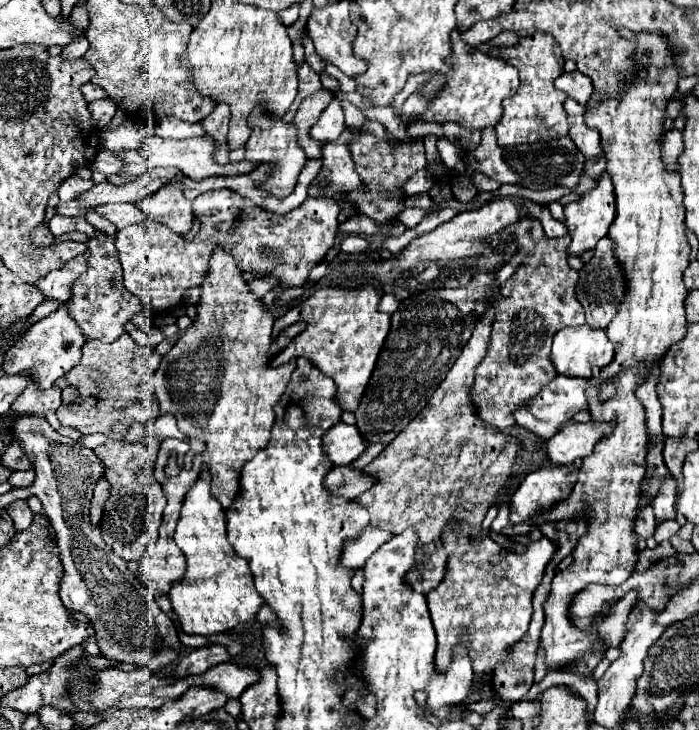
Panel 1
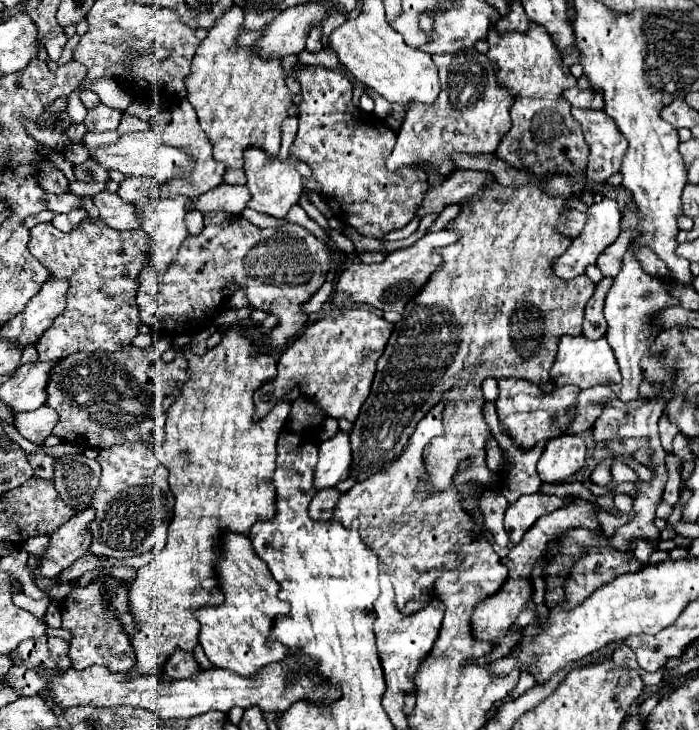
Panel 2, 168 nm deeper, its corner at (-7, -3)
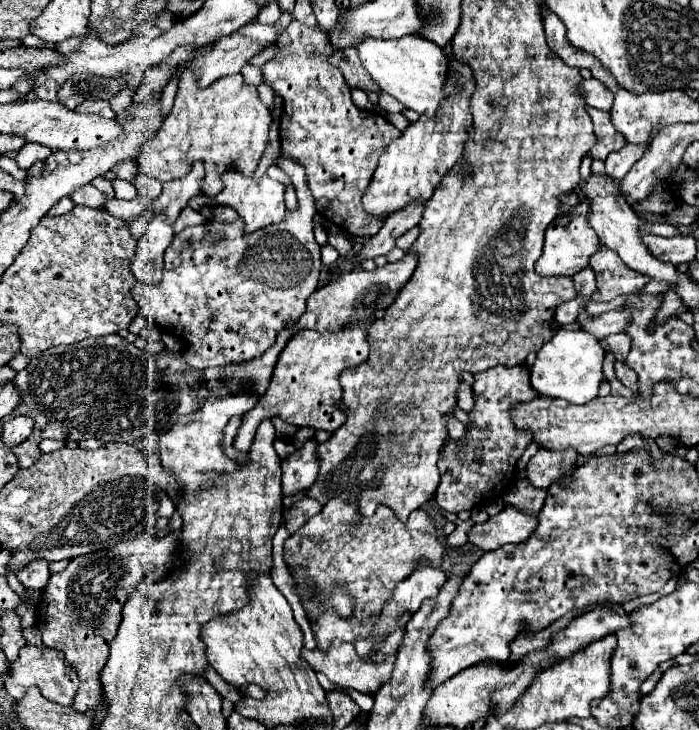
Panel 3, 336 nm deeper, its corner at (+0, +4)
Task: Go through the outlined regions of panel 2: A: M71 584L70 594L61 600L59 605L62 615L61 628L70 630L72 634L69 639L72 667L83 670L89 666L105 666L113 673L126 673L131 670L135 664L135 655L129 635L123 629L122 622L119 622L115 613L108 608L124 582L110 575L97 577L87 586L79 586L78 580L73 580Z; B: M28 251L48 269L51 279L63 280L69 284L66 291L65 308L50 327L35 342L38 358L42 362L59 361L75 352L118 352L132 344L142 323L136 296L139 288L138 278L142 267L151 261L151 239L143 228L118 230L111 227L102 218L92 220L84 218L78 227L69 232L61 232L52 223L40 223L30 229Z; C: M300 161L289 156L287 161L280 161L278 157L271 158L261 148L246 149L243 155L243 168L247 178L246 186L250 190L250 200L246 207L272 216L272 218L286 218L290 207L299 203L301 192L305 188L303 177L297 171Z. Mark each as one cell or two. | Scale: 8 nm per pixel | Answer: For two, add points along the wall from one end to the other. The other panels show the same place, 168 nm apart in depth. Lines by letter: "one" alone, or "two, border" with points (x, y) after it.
A: one
B: one
C: one

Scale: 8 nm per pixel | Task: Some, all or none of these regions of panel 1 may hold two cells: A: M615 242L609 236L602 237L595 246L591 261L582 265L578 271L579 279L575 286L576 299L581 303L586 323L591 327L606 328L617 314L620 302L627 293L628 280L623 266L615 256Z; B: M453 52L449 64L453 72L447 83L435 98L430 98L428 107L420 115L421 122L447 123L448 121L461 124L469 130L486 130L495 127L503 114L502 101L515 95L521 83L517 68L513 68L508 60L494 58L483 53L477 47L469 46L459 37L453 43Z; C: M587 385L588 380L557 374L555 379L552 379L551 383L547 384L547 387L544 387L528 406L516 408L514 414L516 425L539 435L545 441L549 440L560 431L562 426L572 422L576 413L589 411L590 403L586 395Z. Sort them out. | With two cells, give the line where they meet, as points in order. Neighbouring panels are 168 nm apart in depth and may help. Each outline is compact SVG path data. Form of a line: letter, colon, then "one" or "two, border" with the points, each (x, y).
A: one
B: one
C: one

